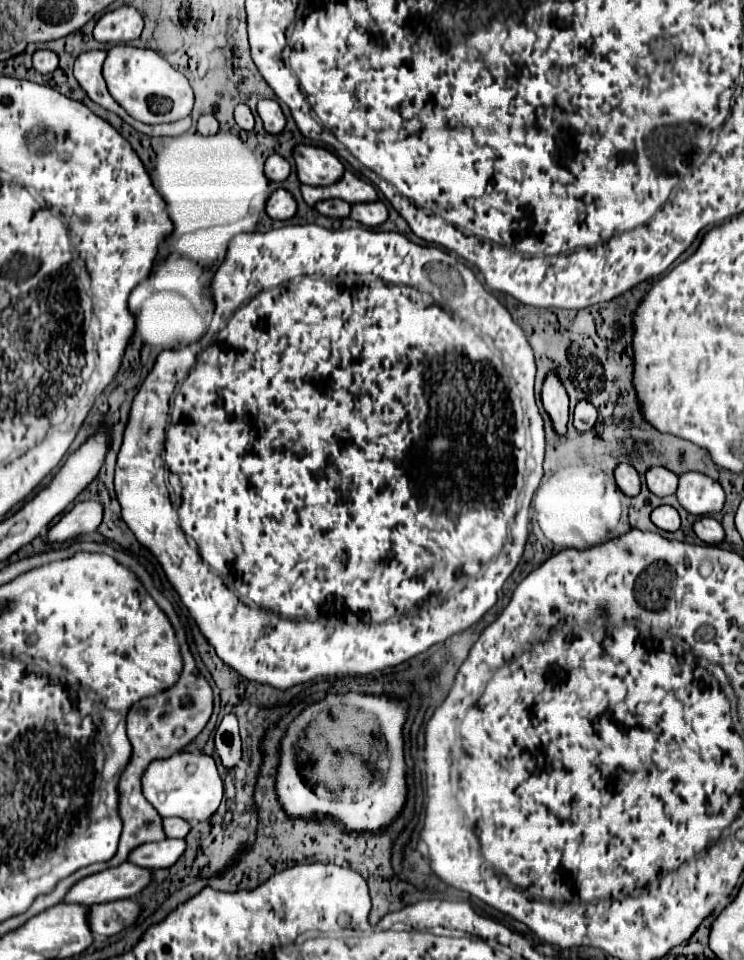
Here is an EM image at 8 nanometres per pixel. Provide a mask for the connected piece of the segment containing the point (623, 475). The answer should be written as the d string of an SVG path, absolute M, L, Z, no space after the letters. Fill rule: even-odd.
M620 463L620 465L616 465L614 477L616 477L618 487L620 487L626 495L630 495L630 497L638 495L638 491L640 491L640 477L638 477L636 469L634 469L630 463Z

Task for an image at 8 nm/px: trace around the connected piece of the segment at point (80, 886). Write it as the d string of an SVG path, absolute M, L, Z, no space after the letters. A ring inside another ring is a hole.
M122 863L120 867L110 867L80 879L76 885L70 887L62 903L92 905L126 899L140 893L148 883L150 871L132 863Z

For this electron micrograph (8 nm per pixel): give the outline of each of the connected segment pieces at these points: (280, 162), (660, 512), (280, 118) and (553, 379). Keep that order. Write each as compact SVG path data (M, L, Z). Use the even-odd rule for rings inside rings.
M270 155L264 165L264 173L270 181L284 181L290 175L290 163L280 155Z
M660 505L652 511L652 523L664 531L678 531L680 527L680 515L670 505Z
M262 99L258 103L258 115L264 123L264 129L268 133L280 133L286 125L286 119L284 119L284 113L278 105L278 101L270 101L270 99Z
M552 369L542 385L542 403L554 421L554 429L564 435L568 423L568 393L556 369Z

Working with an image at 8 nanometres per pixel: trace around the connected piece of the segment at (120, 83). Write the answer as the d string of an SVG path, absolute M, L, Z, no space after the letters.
M116 45L108 51L102 73L110 95L136 121L142 121L148 125L170 123L170 121L188 117L192 111L194 95L188 79L152 49Z

